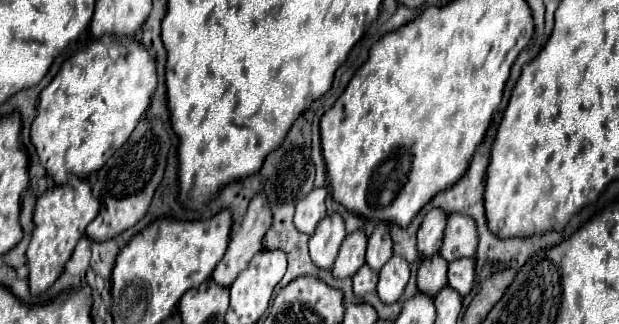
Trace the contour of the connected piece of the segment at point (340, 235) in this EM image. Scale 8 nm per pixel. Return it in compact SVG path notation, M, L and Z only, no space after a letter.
M338 213L324 217L314 235L310 237L310 257L320 269L330 269L338 255L338 249L346 237L344 221Z

